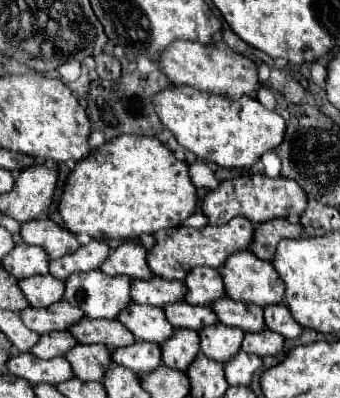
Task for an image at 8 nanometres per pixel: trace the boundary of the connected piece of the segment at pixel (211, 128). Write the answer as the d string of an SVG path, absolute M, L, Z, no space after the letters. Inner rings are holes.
M177 85L177 87L167 87L167 89L159 91L153 97L153 103L155 103L161 123L177 137L179 145L183 145L185 149L195 153L199 159L217 163L219 167L227 167L227 169L245 169L245 167L253 165L255 161L261 159L261 155L265 151L275 149L283 141L283 135L285 135L283 117L277 115L275 111L263 109L263 105L249 95L243 95L241 99L231 101L231 99L223 99L221 95L211 95L207 91Z

